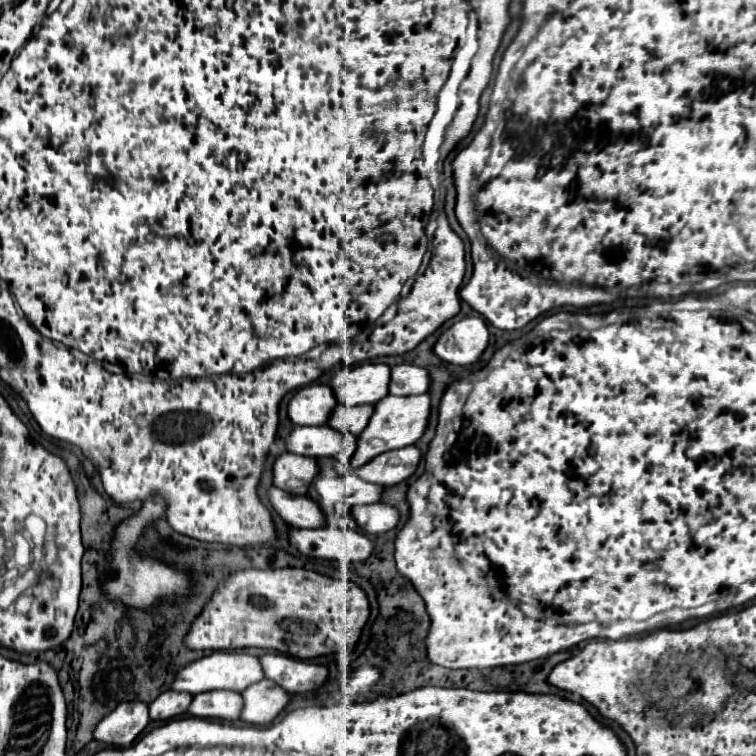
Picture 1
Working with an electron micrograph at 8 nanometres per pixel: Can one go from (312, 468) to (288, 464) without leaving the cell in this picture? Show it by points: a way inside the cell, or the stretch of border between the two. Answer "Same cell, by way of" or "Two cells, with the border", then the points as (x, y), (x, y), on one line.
Same cell, by way of (300, 471)

